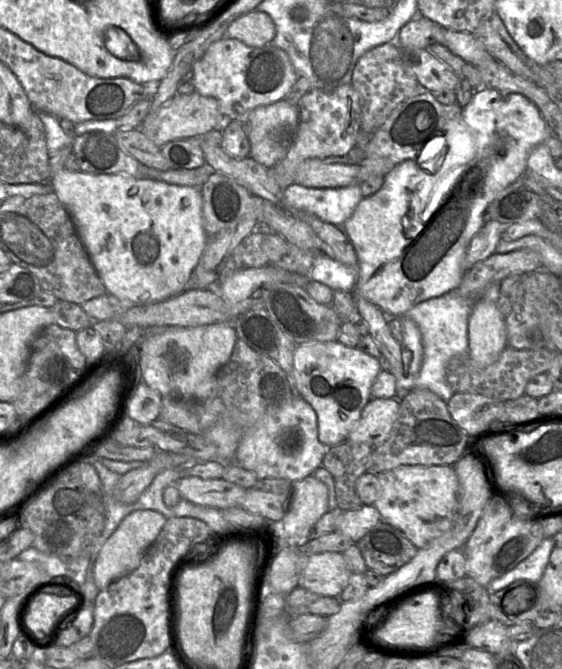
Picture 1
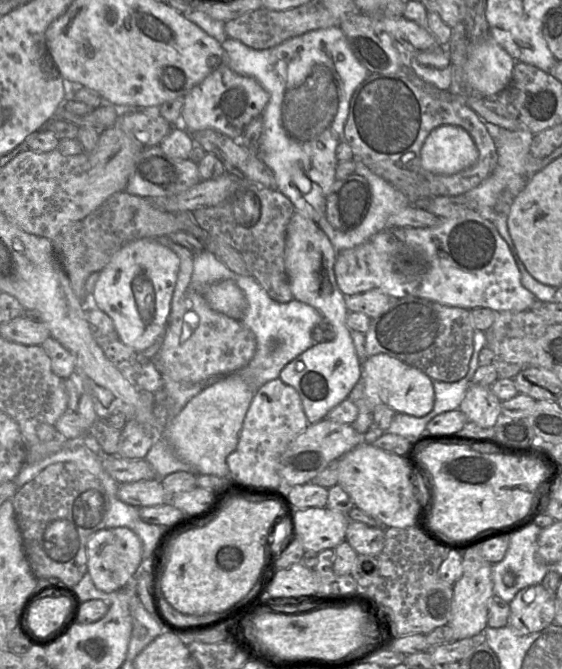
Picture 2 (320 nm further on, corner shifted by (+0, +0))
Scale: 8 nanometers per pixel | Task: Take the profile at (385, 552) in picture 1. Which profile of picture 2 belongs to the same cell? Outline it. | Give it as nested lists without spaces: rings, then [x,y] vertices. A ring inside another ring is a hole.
[[[350,521],[346,531],[346,541],[357,554],[378,556],[384,547],[385,529]]]

